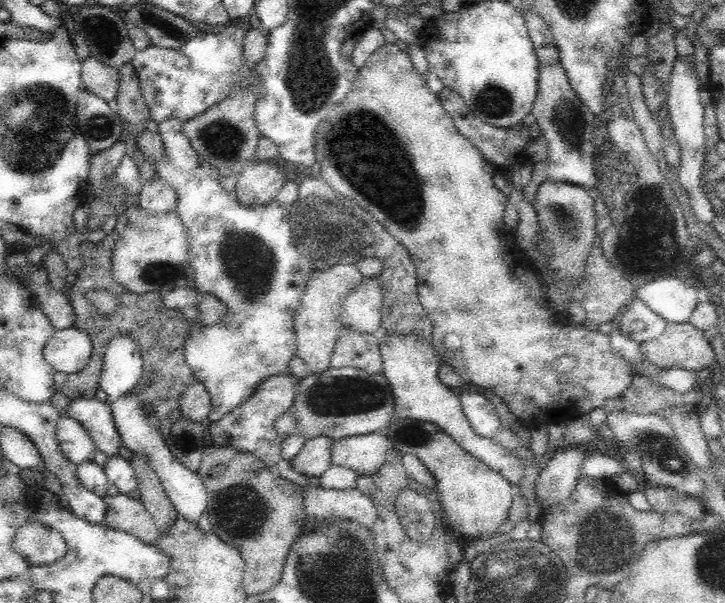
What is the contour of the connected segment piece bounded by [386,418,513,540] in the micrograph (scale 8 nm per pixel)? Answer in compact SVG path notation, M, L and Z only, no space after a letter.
M410 418L393 419L387 427L389 444L404 454L412 454L424 463L437 482L437 498L441 502L443 521L448 529L462 536L487 540L500 535L499 529L508 520L512 506L511 482L499 472L468 454L452 436L437 424Z

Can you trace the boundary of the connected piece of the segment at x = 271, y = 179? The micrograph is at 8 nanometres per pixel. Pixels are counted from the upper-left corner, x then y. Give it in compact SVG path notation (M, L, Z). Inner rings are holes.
M262 161L248 163L243 169L236 169L236 195L244 207L266 205L281 192L289 175L278 166Z

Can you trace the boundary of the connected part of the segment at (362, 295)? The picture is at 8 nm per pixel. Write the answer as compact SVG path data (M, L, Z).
M376 277L368 278L360 286L350 291L343 302L342 310L339 312L344 327L372 334L381 326L382 289L380 288L382 288L382 285L378 281Z

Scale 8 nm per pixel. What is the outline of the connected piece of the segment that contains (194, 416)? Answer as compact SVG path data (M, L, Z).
M200 381L188 384L181 394L179 406L181 417L194 422L201 422L208 418L211 410L208 389Z

